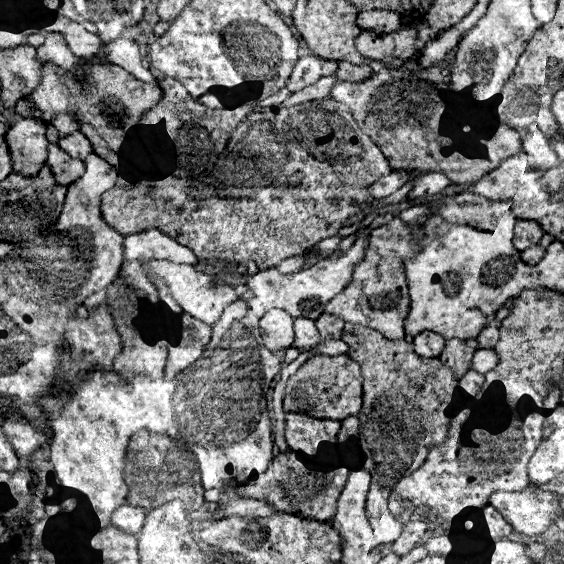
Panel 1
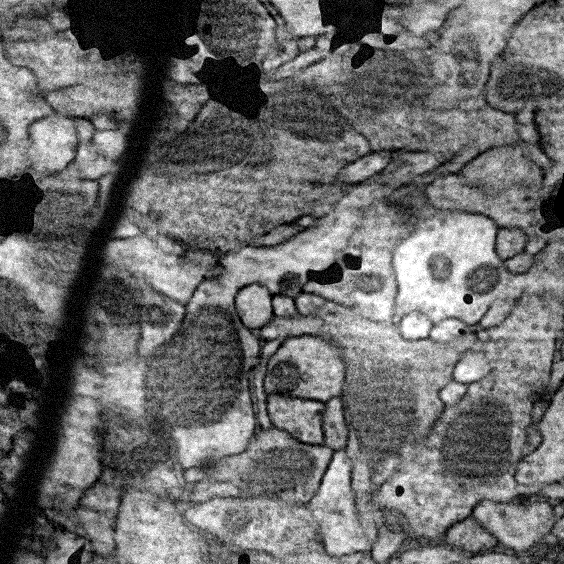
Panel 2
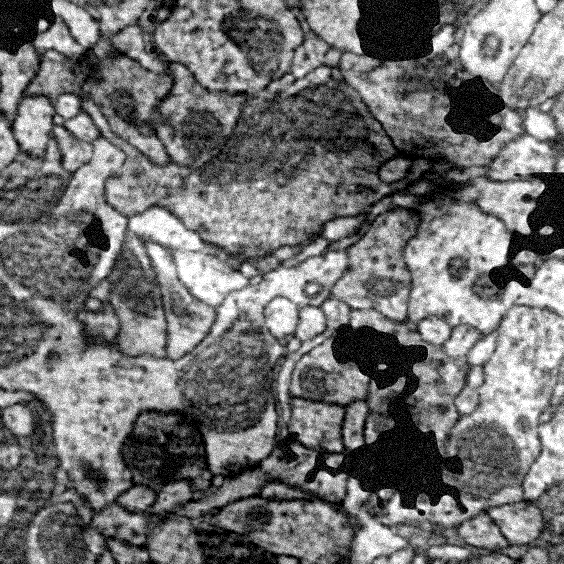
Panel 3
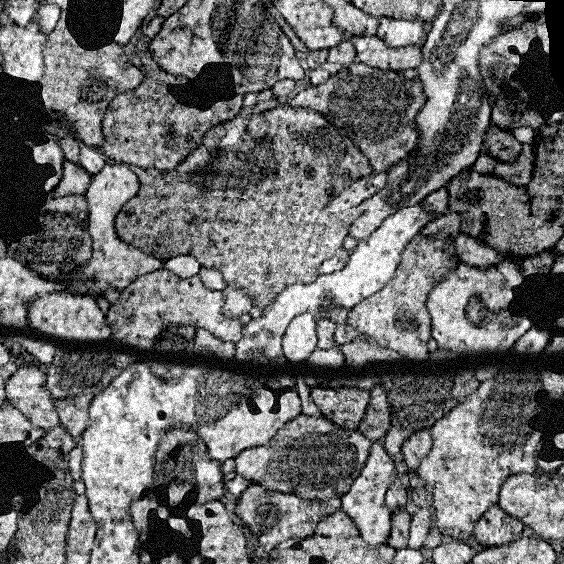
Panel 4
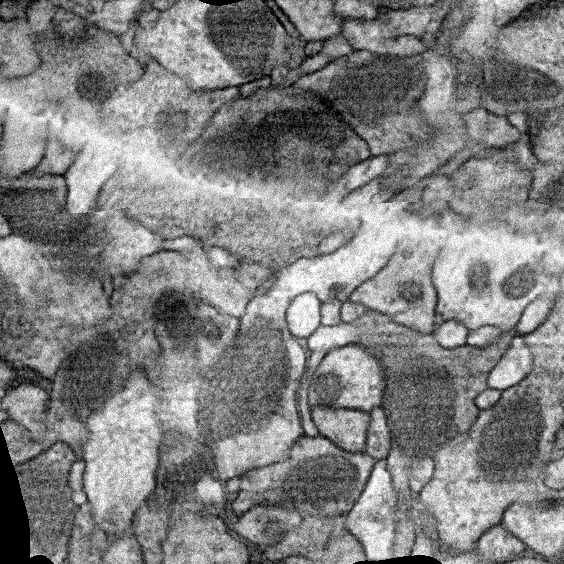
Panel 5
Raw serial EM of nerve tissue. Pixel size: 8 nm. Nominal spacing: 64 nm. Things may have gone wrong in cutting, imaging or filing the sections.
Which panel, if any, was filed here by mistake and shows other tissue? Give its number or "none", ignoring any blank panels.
none

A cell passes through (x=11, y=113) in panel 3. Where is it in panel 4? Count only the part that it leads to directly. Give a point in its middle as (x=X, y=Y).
(x=22, y=47)

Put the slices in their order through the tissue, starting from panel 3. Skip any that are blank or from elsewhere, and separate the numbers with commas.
3, 1, 2, 5, 4

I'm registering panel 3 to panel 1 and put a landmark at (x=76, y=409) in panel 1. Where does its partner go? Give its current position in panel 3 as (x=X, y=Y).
(x=81, y=395)

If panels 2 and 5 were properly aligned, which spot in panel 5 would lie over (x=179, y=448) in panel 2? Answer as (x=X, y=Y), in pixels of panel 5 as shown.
(x=225, y=457)

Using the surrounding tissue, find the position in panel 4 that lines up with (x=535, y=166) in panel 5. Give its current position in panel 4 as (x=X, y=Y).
(x=538, y=180)

